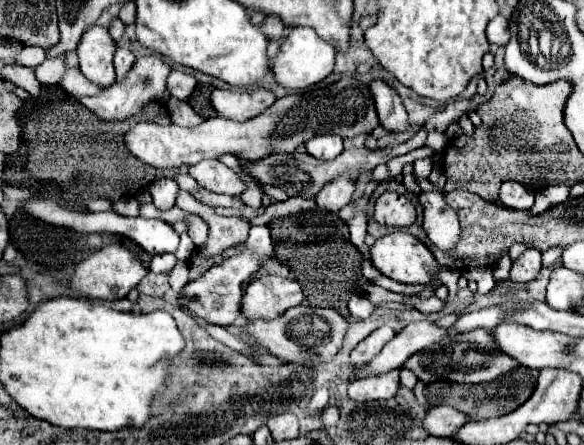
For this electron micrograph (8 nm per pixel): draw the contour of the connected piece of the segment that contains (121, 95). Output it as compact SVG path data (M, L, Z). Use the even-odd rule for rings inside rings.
M158 54L142 56L134 62L134 66L130 68L130 72L126 74L122 82L114 82L112 86L102 90L98 96L84 96L80 98L80 102L102 120L126 120L138 114L148 102L158 100L164 94L168 74L170 74L170 66Z

